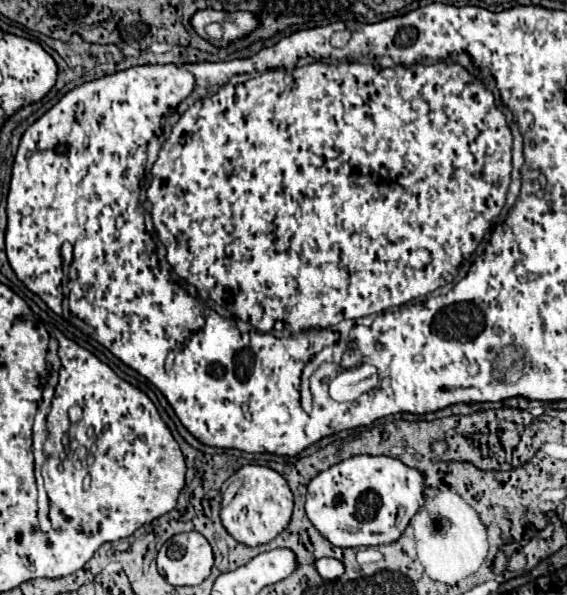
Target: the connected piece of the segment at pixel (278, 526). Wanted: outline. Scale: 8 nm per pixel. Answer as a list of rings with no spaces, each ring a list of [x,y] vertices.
[[[244,465],[222,485],[222,509],[219,517],[226,531],[244,545],[256,547],[272,541],[280,531],[286,529],[290,515],[292,493],[286,485],[286,479],[268,467]]]

